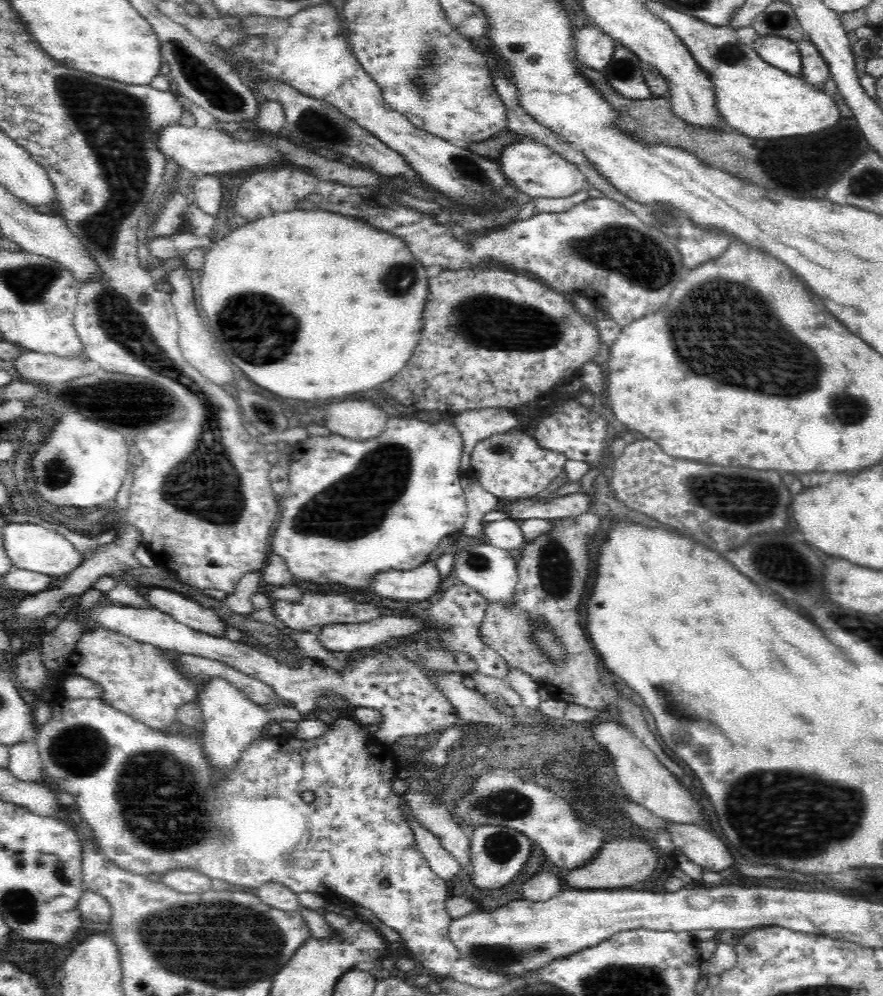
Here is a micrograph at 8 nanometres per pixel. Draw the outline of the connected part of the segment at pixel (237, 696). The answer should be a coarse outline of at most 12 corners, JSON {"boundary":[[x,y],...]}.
{"boundary":[[222,676],[200,696],[203,751],[226,776],[244,748],[283,720],[335,719],[301,714],[262,710]]}

